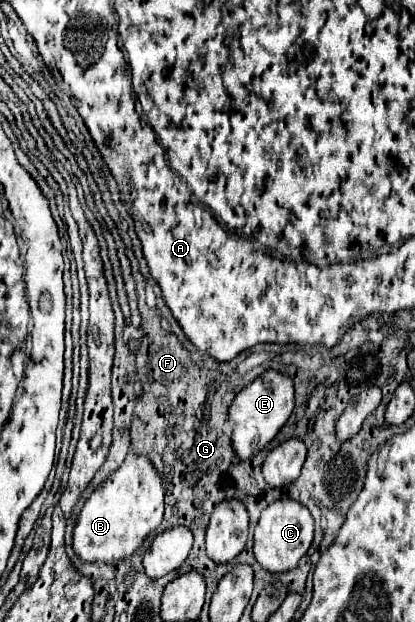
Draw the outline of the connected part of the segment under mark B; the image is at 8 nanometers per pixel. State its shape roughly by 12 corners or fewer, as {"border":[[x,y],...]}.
{"border":[[129,452],[83,502],[73,550],[115,564],[163,520],[159,472]]}

